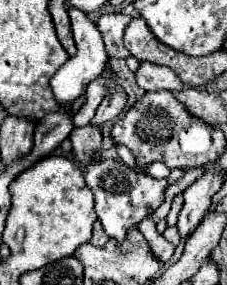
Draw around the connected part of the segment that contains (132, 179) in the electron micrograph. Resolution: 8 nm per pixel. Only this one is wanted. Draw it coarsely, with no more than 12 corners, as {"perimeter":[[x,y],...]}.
{"perimeter":[[116,159],[84,169],[118,245],[166,199],[166,179]]}

